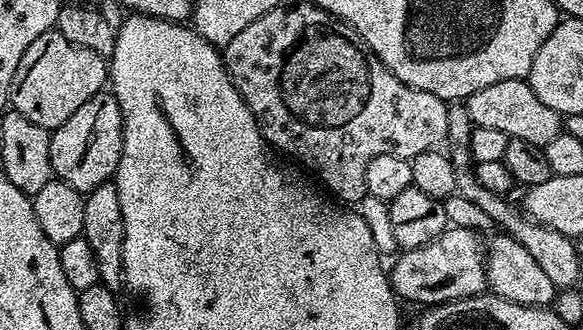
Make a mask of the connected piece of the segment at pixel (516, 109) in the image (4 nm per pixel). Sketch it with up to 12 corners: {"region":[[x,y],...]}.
{"region":[[526,79],[493,82],[465,107],[474,127],[545,145],[564,117]]}

